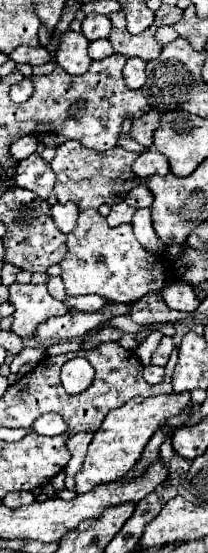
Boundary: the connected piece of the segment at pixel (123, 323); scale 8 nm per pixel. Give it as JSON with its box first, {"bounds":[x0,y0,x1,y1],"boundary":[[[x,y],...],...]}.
{"bounds":[107,315,147,333],"boundary":[[[120,315],[110,319],[107,323],[108,326],[120,329],[124,333],[137,333],[145,330],[147,325],[139,325],[133,322],[128,316]]]}

